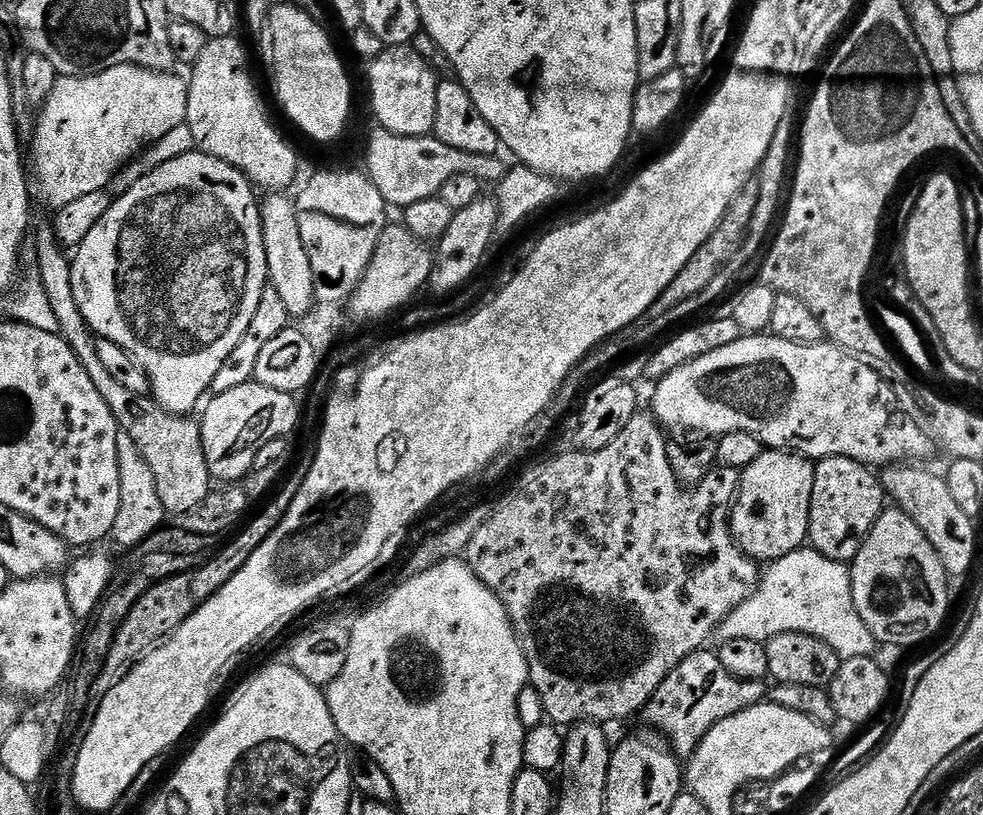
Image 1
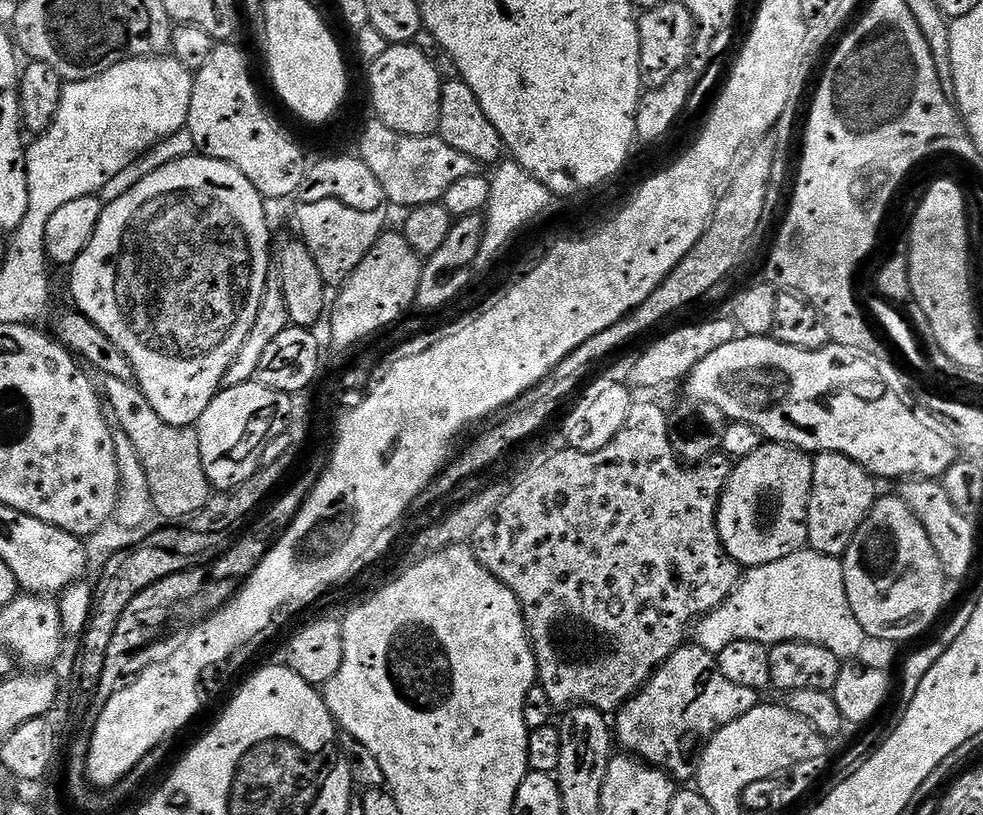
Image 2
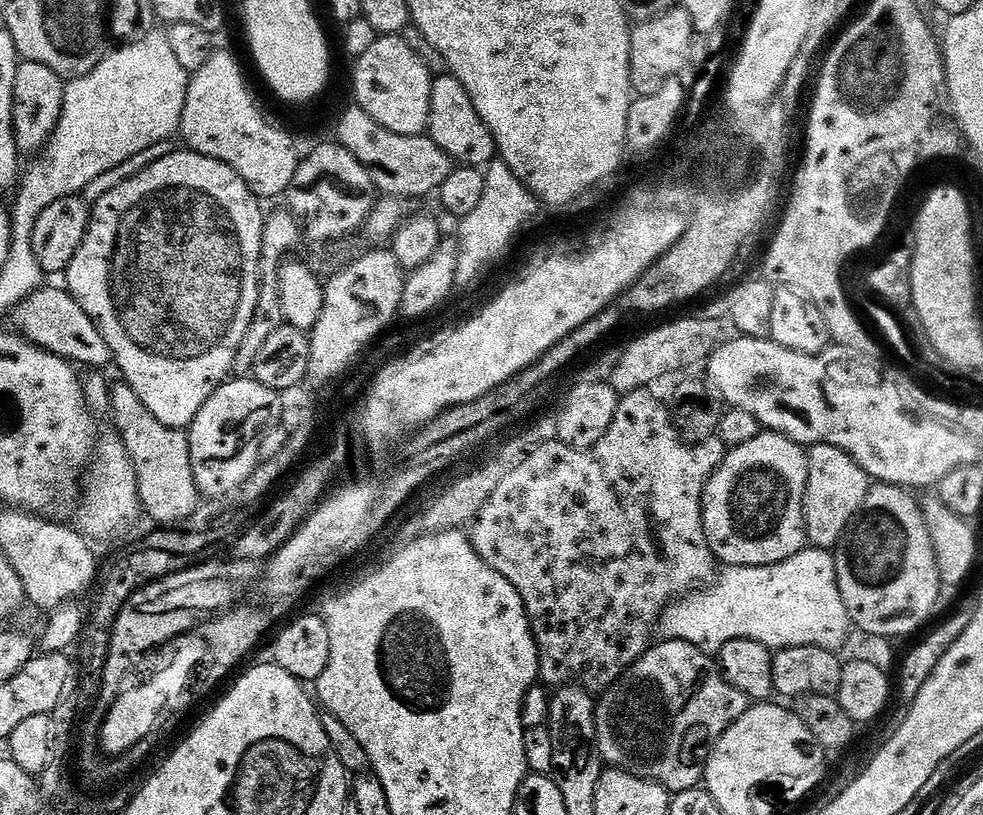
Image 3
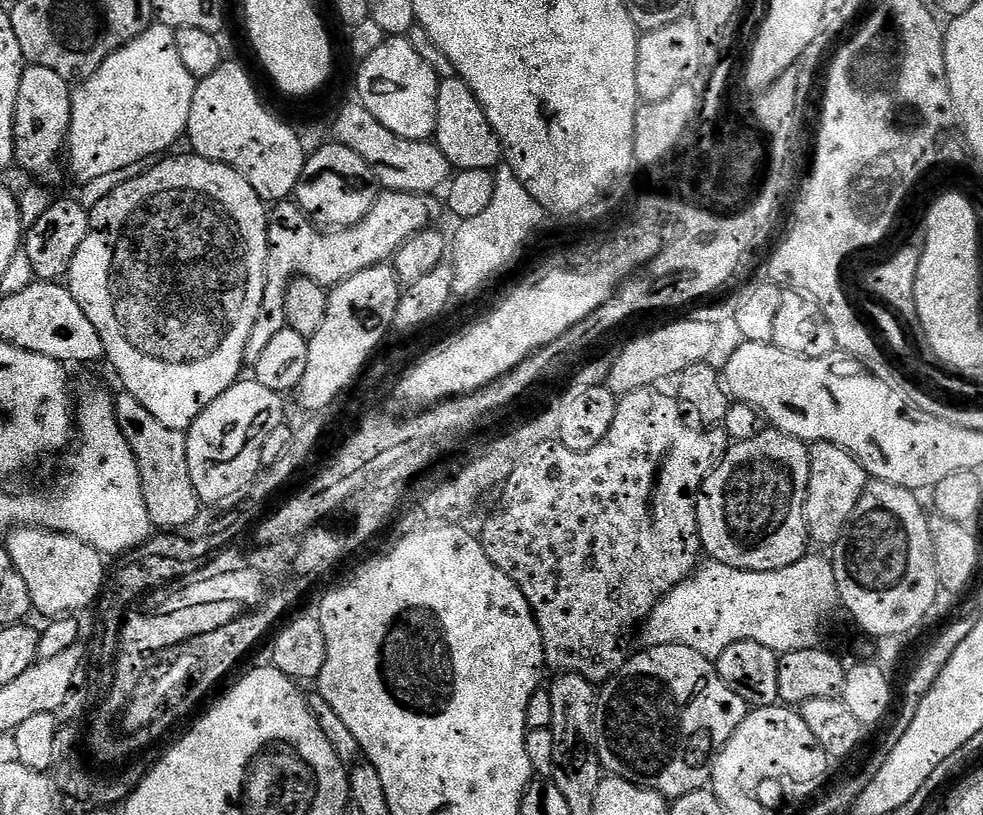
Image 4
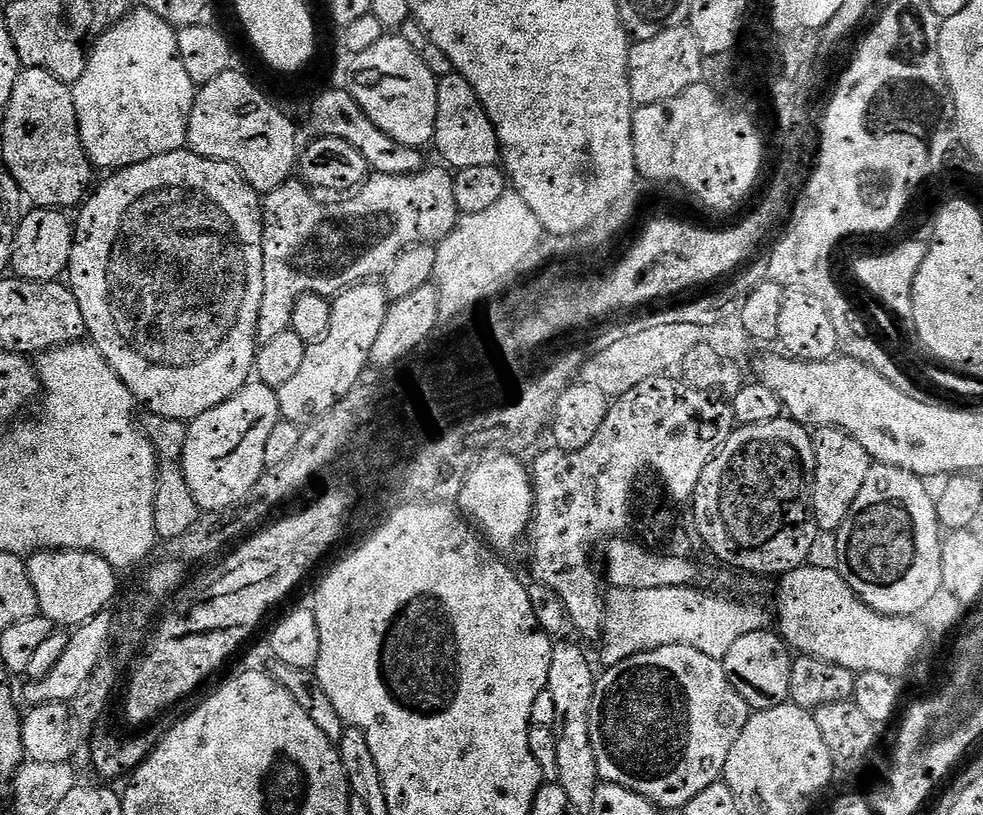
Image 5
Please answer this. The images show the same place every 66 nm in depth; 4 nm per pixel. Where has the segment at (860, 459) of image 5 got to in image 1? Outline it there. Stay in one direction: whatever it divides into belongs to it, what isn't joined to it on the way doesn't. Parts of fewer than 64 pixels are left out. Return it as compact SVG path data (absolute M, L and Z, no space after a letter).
M841 456L815 461L808 503L807 543L826 558L850 562L856 556L857 545L867 536L885 507L884 488L869 465Z

